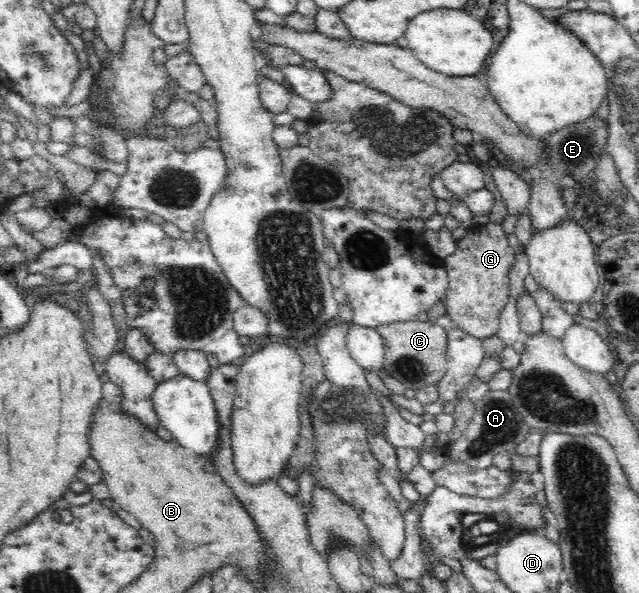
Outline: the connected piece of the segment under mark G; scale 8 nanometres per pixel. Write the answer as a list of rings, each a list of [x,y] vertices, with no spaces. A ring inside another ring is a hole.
[[[496,222],[471,226],[466,235],[456,243],[454,253],[443,260],[449,278],[447,295],[444,300],[447,310],[445,315],[453,324],[460,327],[460,331],[483,341],[498,333],[499,316],[509,299],[509,274],[514,264],[514,256],[516,256],[515,246],[513,240],[502,229],[502,225]]]

